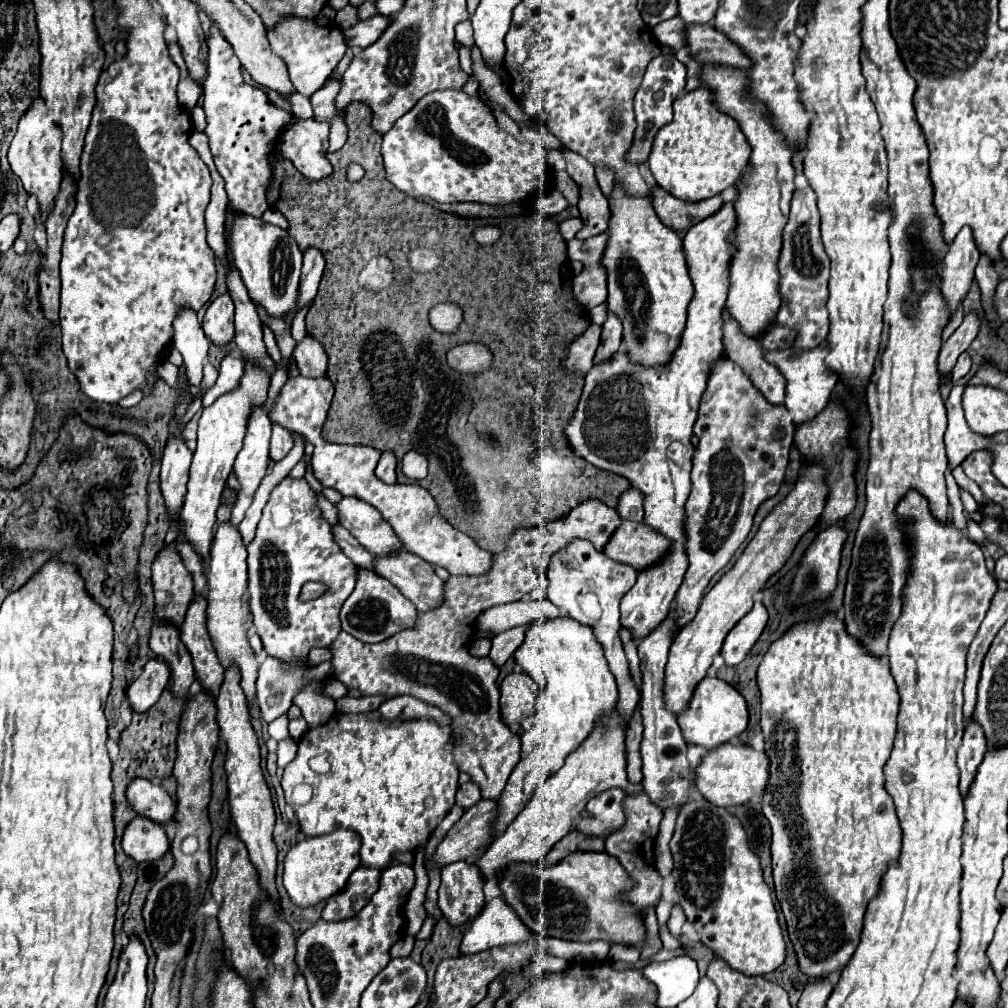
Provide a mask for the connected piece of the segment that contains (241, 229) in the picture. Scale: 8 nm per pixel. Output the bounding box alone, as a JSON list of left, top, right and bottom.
[225,206,301,318]

